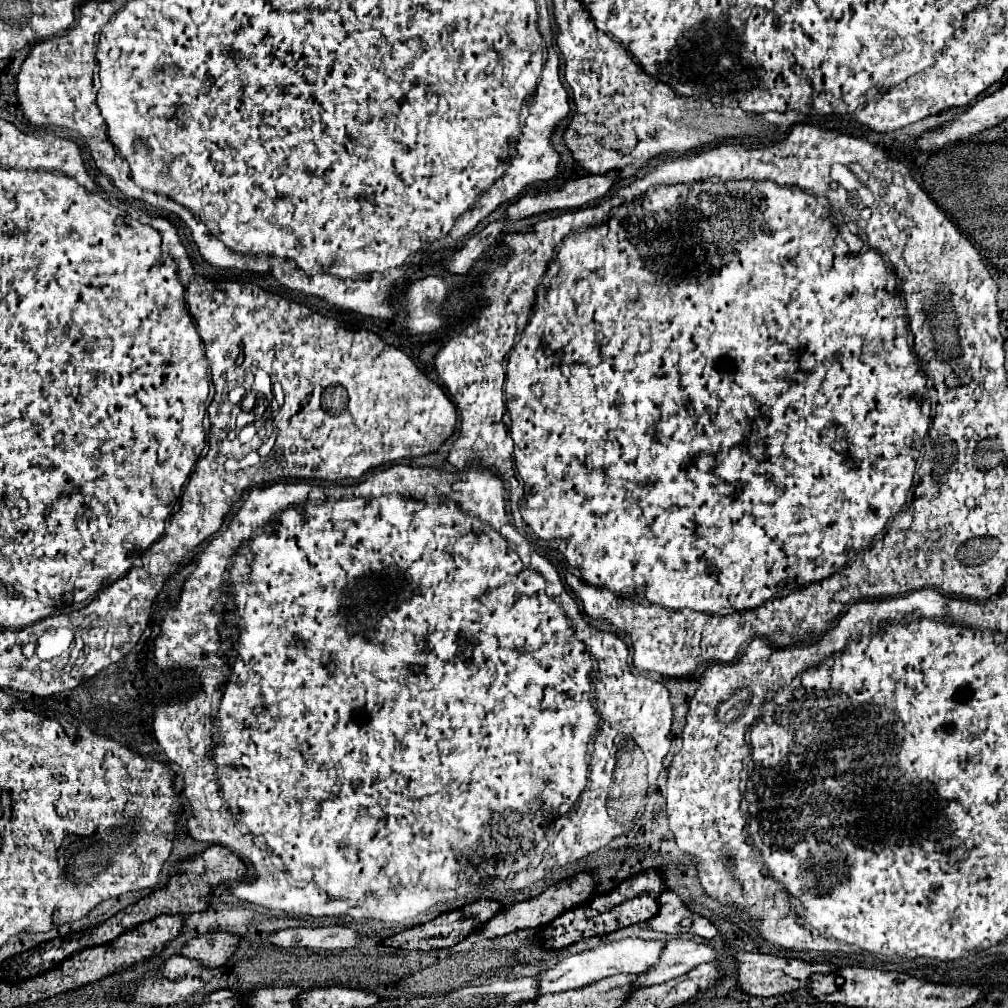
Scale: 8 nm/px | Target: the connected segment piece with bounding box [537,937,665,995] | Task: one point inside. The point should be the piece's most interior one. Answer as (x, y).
(633, 955)

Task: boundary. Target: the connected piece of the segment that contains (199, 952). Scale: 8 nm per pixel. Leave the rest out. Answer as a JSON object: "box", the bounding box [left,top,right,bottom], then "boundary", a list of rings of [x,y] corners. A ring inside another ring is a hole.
{"box":[179,931,239,969],"boundary":[[[221,931],[203,933],[203,935],[189,939],[183,945],[179,955],[187,957],[187,959],[197,959],[207,969],[215,969],[229,961],[233,951],[237,949],[237,941],[239,941],[239,937],[231,935],[231,933],[221,933]]]}

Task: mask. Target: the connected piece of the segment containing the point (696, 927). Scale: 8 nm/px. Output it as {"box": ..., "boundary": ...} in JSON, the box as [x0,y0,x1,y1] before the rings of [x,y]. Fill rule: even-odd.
{"box":[643,891,717,939],"boundary":[[[663,891],[657,903],[659,903],[659,913],[643,923],[647,929],[671,935],[691,933],[701,939],[713,939],[717,935],[717,927],[705,917],[693,913],[687,905],[683,905],[675,893]]]}

